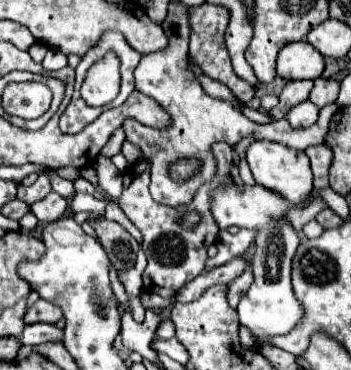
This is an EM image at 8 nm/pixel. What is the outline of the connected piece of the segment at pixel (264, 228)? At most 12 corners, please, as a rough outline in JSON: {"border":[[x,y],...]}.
{"border":[[259,186],[213,192],[219,228],[259,230],[239,322],[257,342],[303,316],[291,288],[297,232]]}

